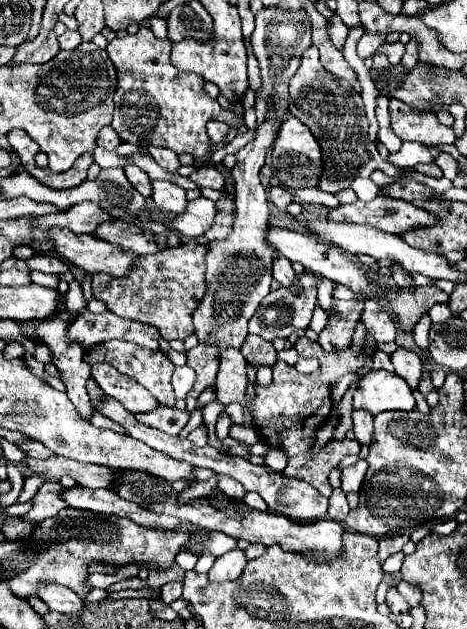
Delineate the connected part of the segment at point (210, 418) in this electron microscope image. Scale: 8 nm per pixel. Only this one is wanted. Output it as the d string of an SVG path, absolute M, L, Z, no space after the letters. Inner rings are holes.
M213 400L213 402L209 402L205 408L203 408L203 420L205 420L205 424L207 424L207 430L209 430L209 444L213 444L213 446L217 446L217 448L221 448L221 444L215 440L215 422L217 422L217 418L219 418L219 414L225 410L225 404L221 404L219 400Z

